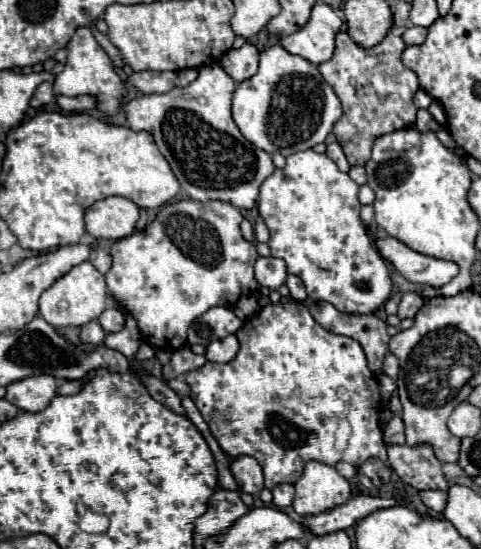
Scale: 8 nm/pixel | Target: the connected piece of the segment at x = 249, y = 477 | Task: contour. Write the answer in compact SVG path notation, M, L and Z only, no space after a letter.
M239 456L231 462L231 472L241 488L241 492L257 496L263 490L263 472L253 456Z

